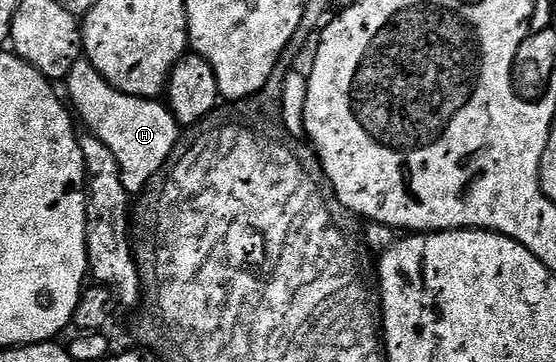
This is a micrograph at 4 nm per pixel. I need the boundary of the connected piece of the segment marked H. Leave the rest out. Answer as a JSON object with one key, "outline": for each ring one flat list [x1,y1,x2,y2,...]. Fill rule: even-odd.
{"outline":[[80,60,75,63,75,67,71,67,67,78,67,86,69,85,68,100,73,100,72,108,77,108,76,116,85,120,85,127,93,132,96,137,103,139,103,143,107,147,111,147,111,155,115,155,115,159,121,168,121,178,123,179,123,187,130,195,141,194,148,185,148,181,155,175,157,171,167,163,169,156,172,155,173,149,176,148,179,140,179,126,172,113,160,100,146,99,143,97,132,97,123,91,119,91,115,87,111,87,111,83,107,83,103,79,103,75,99,75,95,71,92,63,86,60]]}

